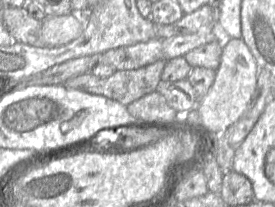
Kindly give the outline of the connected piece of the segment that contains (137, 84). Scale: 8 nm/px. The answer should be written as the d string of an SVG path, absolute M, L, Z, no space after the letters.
M162 59L139 69L116 71L108 78L99 78L87 72L67 80L63 86L104 96L127 106L156 91L166 62Z

